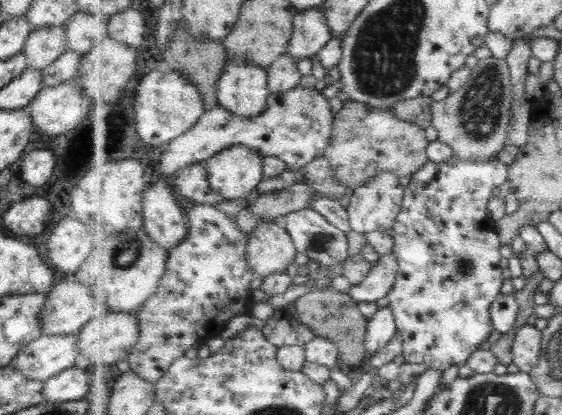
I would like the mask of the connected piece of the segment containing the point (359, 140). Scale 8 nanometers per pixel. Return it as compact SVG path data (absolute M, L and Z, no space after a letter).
M349 100L333 120L332 140L324 156L331 162L333 175L347 189L355 191L367 185L379 173L412 177L428 163L430 142L425 137L425 129L400 119L392 109L375 109L365 103Z

